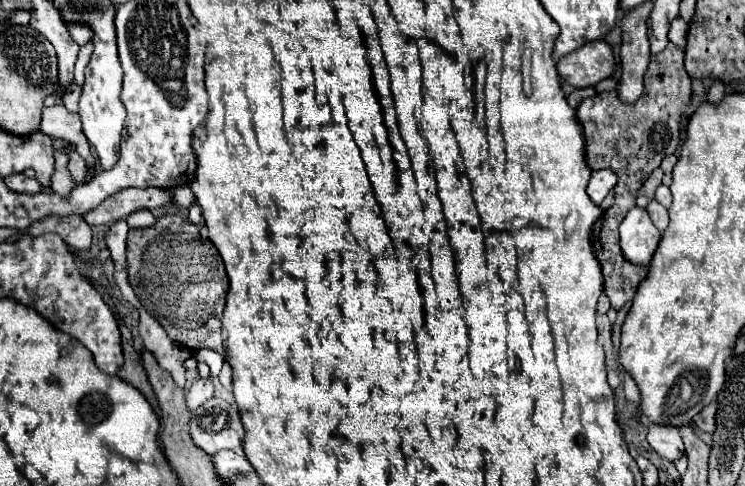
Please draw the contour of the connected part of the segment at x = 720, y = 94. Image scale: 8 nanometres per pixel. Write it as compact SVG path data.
M720 81L714 82L707 92L707 99L712 103L718 103L724 97L725 85L720 83Z

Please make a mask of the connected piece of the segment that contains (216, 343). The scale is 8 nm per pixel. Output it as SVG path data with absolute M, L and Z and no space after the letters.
M163 215L157 217L157 223L153 227L131 229L127 237L127 271L139 301L163 325L169 339L195 351L211 349L227 357L221 339L221 317L229 289L229 279L221 255L197 225L181 219L179 215Z

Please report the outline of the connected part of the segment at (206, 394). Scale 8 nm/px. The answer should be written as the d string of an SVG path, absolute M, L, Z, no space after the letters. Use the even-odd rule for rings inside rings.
M197 379L187 389L187 405L191 411L195 411L199 405L203 405L211 397L213 397L213 381L211 379Z

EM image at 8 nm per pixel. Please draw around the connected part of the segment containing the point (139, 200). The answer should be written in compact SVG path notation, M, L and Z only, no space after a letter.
M185 185L177 189L123 189L113 193L113 197L107 197L97 209L93 209L93 213L87 213L85 221L89 225L109 225L129 217L133 211L139 211L143 207L155 209L167 203L191 207L195 203L195 195Z

